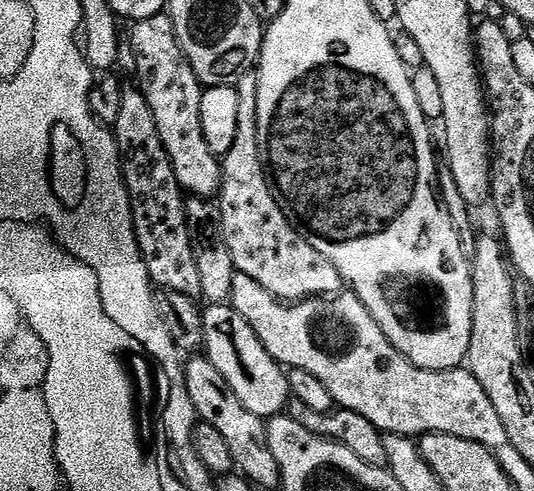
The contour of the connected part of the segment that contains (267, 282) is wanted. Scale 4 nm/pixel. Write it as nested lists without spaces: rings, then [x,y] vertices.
[[[245,74],[239,77],[235,89],[238,94],[238,134],[234,137],[234,146],[230,146],[230,150],[222,158],[218,193],[218,231],[224,245],[230,250],[232,265],[243,279],[245,276],[248,282],[262,286],[262,290],[266,290],[281,302],[331,298],[345,287],[344,280],[330,261],[322,258],[322,254],[318,254],[318,250],[314,250],[314,246],[310,246],[310,242],[306,242],[306,238],[300,235],[299,228],[281,208],[264,172],[264,163],[258,150],[258,86],[255,75]]]

